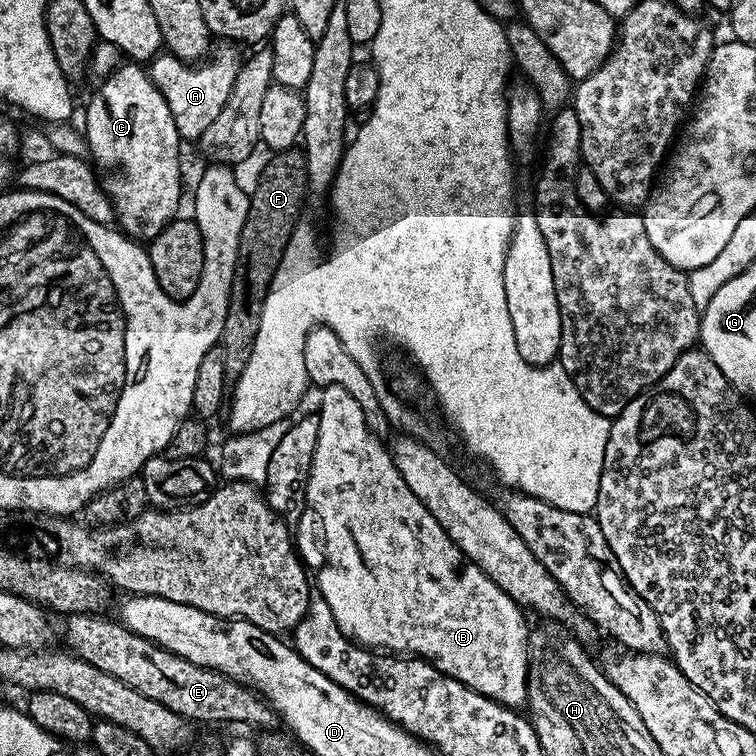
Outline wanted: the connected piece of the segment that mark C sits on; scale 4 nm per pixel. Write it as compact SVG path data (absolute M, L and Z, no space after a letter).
M124 62L112 75L99 81L100 89L92 96L88 104L88 113L84 116L83 135L91 159L104 168L117 168L120 176L112 176L106 183L108 199L116 211L115 223L119 231L137 242L150 242L169 224L177 219L180 208L180 147L182 141L178 126L174 126L174 114L166 106L166 98L154 86L151 75L144 72L139 63Z

